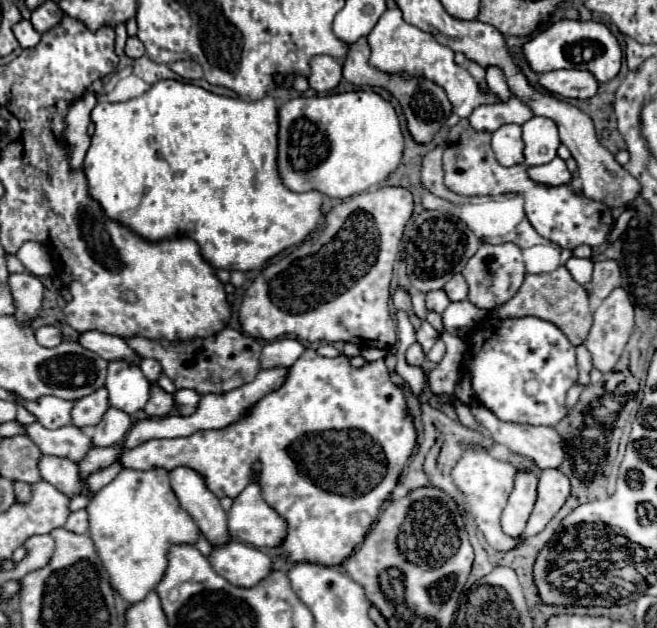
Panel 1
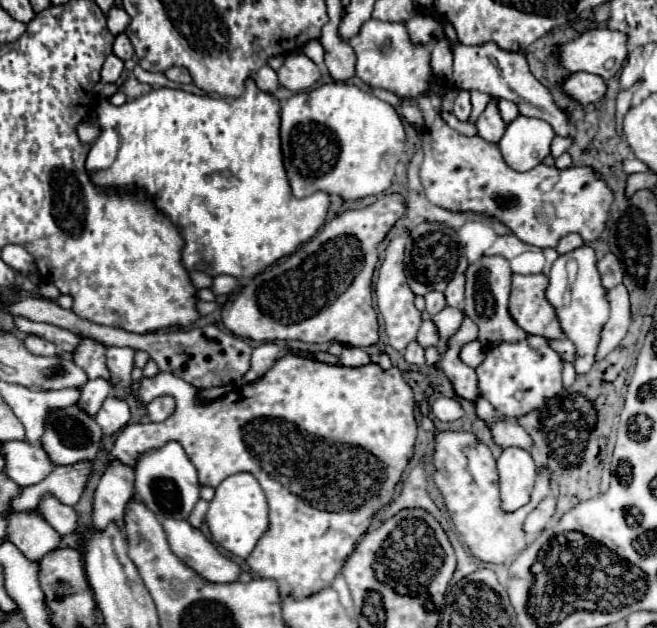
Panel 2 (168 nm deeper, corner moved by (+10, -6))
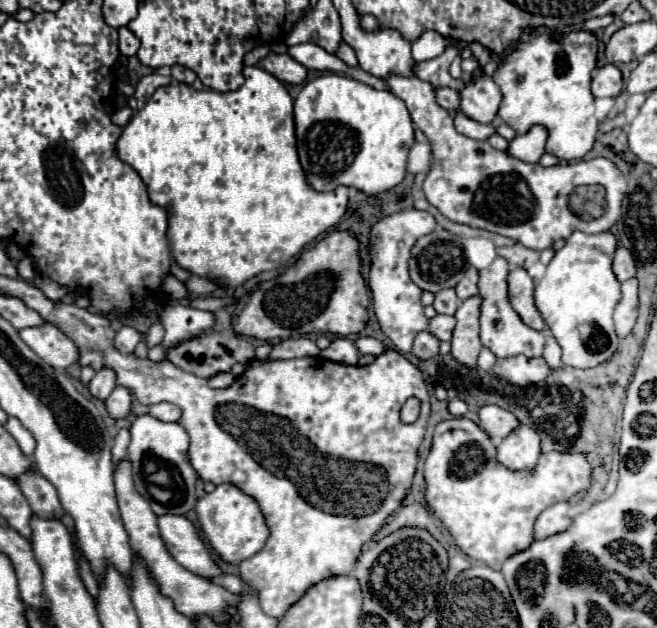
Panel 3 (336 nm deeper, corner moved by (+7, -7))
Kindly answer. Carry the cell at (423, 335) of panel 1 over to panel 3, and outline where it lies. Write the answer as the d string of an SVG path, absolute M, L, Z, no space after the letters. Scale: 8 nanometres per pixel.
M437 314L437 316L433 316L433 318L429 320L427 332L433 334L439 342L447 342L447 340L451 340L453 328L455 328L455 318L453 318L453 316Z

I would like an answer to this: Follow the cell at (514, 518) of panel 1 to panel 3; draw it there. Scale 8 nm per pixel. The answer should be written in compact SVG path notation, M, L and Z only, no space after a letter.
M519 426L511 436L503 438L501 444L497 446L497 460L515 472L523 470L533 470L537 460L541 456L539 450L539 434L533 428Z

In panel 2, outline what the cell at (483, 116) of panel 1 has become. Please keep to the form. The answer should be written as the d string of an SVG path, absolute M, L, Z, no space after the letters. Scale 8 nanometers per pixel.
M460 91L460 95L456 97L454 101L454 115L460 119L460 121L466 121L470 117L470 93L468 91Z

